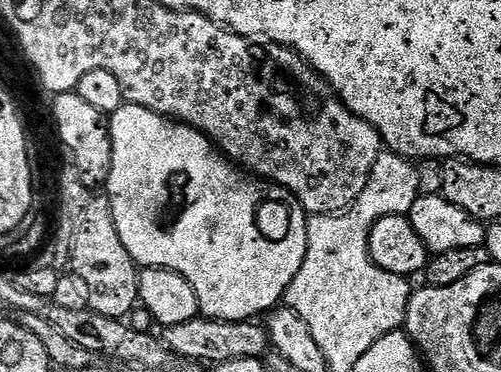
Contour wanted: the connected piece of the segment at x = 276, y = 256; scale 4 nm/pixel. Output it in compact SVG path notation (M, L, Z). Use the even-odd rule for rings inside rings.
M124 103L116 113L110 114L109 124L113 159L105 186L105 195L111 201L113 219L117 223L117 235L121 235L121 243L125 243L125 251L129 251L136 265L143 269L168 269L189 279L189 287L197 291L200 314L211 317L215 321L249 321L258 318L258 313L266 314L276 308L286 298L287 288L293 283L297 271L301 271L301 263L307 254L309 214L301 207L299 200L289 190L279 185L272 185L271 182L254 175L248 175L242 168L236 167L219 152L219 148L204 133L183 124L182 121L173 121L170 117L163 117L160 113L154 113L145 107Z

